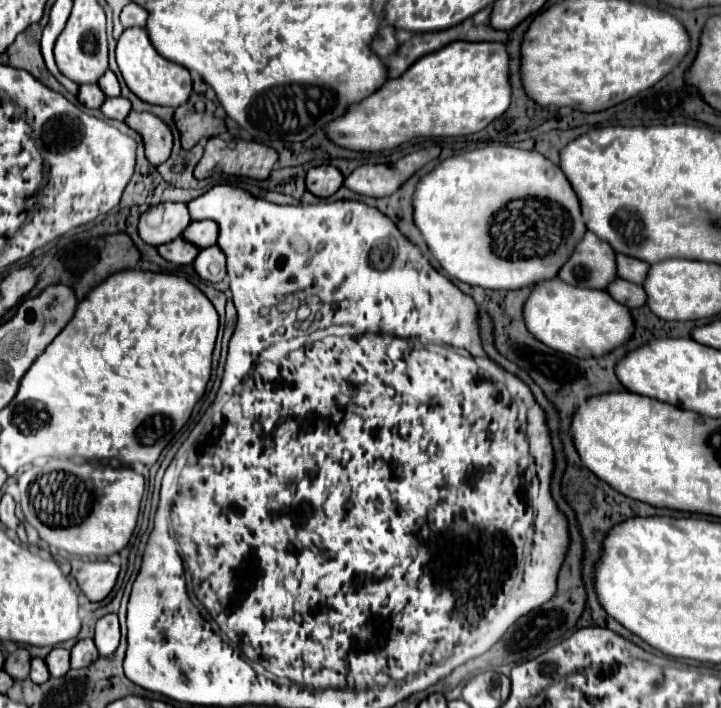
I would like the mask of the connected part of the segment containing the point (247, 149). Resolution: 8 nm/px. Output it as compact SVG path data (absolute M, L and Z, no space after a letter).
M209 138L205 154L195 168L195 176L203 180L213 170L217 170L233 176L265 180L275 162L277 162L277 152L265 144L237 140L237 144L231 146L223 140Z

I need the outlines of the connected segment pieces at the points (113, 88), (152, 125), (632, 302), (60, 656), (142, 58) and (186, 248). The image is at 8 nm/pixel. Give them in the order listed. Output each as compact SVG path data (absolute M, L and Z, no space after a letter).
M107 70L107 72L99 78L99 88L101 88L107 96L117 96L117 94L119 94L119 82L117 82L117 76L113 74L113 70Z
M131 110L129 116L125 118L125 122L143 136L145 154L153 166L157 166L169 158L171 146L173 146L173 134L161 118L157 118L155 114L149 114L149 112Z
M615 278L609 286L607 286L607 294L625 304L627 308L639 308L645 304L645 292L641 286L635 286L633 282L625 282L621 278Z
M53 648L49 656L45 658L45 664L49 668L49 674L53 678L61 678L69 672L69 650L63 648Z
M127 28L121 34L121 38L117 40L115 56L117 56L117 64L119 64L119 70L123 74L125 84L143 102L157 104L157 106L171 106L171 108L177 108L177 106L187 102L187 98L193 90L189 70L159 56L159 52L153 48L145 28Z
M175 238L167 244L161 244L161 246L157 246L157 250L165 260L169 260L173 264L191 264L199 254L199 248L195 244L189 244L183 238Z

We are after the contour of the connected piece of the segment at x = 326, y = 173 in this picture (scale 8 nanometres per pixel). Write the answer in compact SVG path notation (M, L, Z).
M331 164L315 166L309 168L307 172L307 190L319 198L333 196L341 188L341 184L343 184L343 174Z

